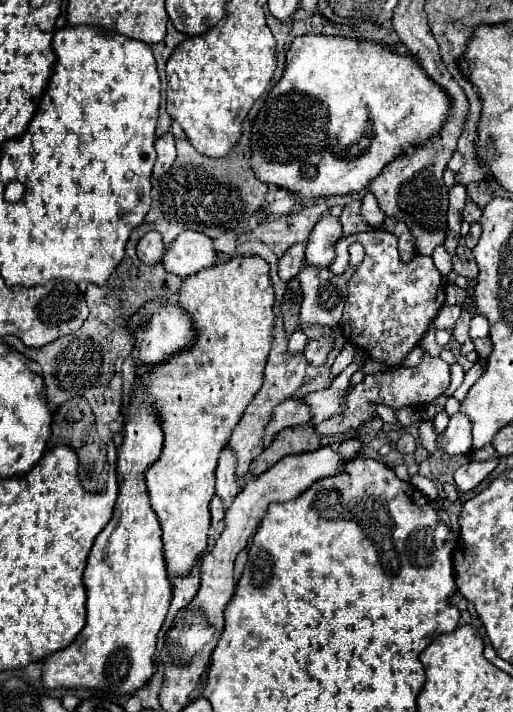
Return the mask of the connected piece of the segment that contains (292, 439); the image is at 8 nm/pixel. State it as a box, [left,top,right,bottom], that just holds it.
[250,424,320,476]

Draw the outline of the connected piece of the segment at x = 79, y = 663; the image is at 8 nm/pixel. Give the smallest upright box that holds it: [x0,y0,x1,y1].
[42,384,172,696]

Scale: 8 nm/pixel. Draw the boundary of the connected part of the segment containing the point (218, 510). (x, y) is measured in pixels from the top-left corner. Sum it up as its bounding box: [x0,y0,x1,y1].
[210,496,224,534]

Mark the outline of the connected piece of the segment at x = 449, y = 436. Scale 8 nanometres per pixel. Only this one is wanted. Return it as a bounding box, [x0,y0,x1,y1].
[438,412,472,456]

